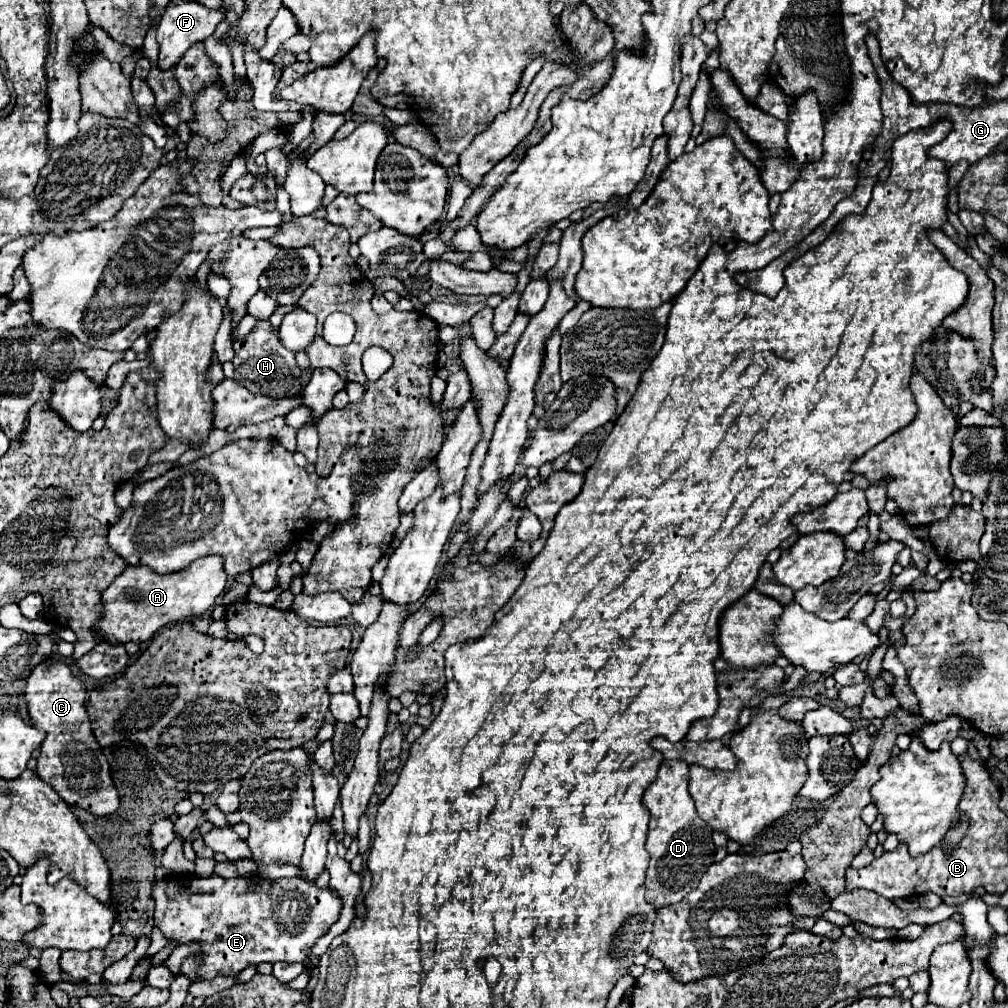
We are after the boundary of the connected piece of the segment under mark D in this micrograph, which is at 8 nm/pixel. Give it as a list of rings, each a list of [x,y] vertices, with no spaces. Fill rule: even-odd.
[[[663,761],[657,779],[643,795],[643,803],[651,813],[645,845],[651,855],[647,869],[647,901],[653,903],[655,909],[679,903],[689,891],[697,887],[707,867],[715,861],[715,845],[711,839],[713,831],[697,815],[693,799],[687,793],[687,783],[689,765],[685,761]]]

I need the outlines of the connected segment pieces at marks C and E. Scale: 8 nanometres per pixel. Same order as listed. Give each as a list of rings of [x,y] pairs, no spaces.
[[[41,663],[27,679],[25,697],[33,725],[47,731],[37,759],[39,777],[47,781],[69,805],[79,805],[81,809],[101,817],[115,813],[119,807],[119,795],[109,775],[109,763],[91,731],[85,709],[85,683],[71,673],[67,663]]]
[[[169,875],[161,883],[153,887],[155,899],[155,927],[159,927],[167,939],[175,939],[177,943],[201,941],[203,965],[197,965],[197,955],[185,959],[181,965],[181,973],[185,973],[191,981],[213,979],[217,975],[237,975],[247,965],[259,965],[263,961],[277,963],[297,963],[303,961],[309,949],[315,945],[319,937],[323,937],[329,927],[339,919],[341,899],[331,889],[317,887],[315,881],[305,881],[299,877],[291,879],[263,879],[259,875],[253,877],[235,877],[223,879],[219,875],[211,875],[209,879],[199,879],[197,875]]]

